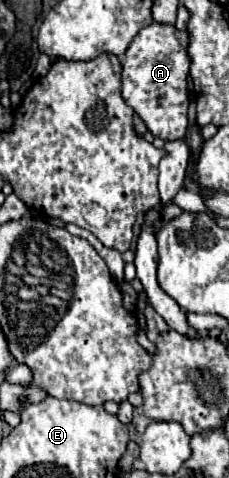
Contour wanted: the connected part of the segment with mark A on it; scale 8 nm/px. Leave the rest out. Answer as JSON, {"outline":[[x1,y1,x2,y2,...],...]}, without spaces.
{"outline":[[152,23,138,31,138,35,132,39,130,47,122,57,122,97,134,109,134,113,140,115,148,131,164,141,182,139,188,129,188,73,190,73,188,43,190,43,188,31,180,31,176,25,168,23]]}

